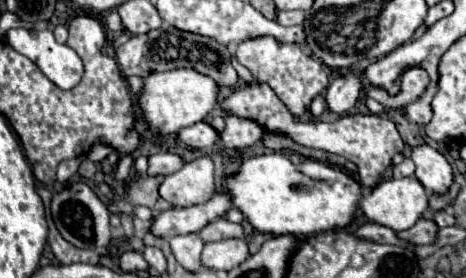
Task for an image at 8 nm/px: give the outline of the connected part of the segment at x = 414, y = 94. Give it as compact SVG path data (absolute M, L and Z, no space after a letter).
M410 68L410 72L404 72L400 78L400 92L398 96L390 96L388 92L380 90L380 88L372 88L366 86L364 94L378 100L382 106L390 108L390 110L398 110L404 112L404 108L412 102L416 102L428 88L430 84L430 76L426 74L426 70L422 68Z

